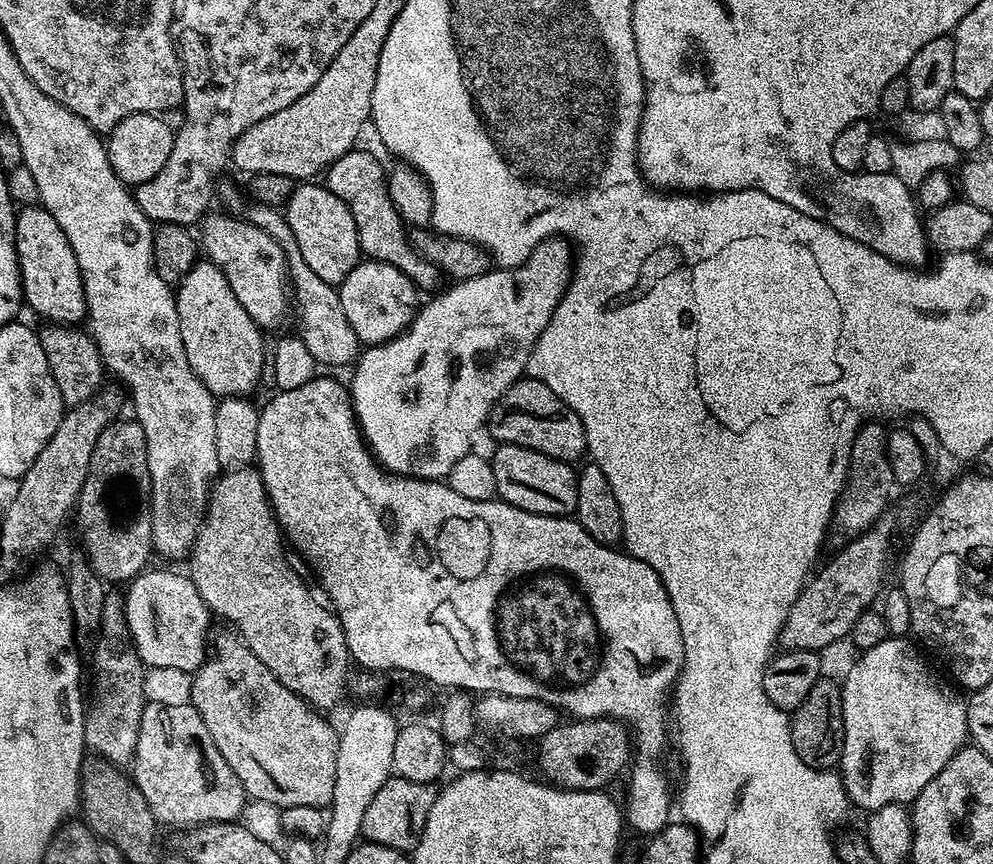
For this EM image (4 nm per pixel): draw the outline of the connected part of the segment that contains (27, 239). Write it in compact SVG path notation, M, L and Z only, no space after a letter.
M24 206L17 211L16 214L16 257L20 263L20 284L24 288L23 303L28 304L40 316L45 316L45 321L58 325L76 326L79 320L85 319L88 307L86 306L86 298L84 297L84 283L82 282L82 274L78 270L78 258L74 254L74 250L70 250L70 242L66 242L66 234L62 234L62 226L58 226L58 222L54 222L54 218L48 213L43 206Z

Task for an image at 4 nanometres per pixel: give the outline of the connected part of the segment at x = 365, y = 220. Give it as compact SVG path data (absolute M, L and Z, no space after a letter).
M353 150L342 154L326 169L326 186L354 214L354 226L358 230L358 242L361 253L367 259L381 260L395 268L401 268L409 276L417 289L432 288L442 280L440 269L435 268L429 260L424 260L416 252L416 247L408 241L409 229L404 219L394 208L388 193L388 177L386 168L380 165L380 160L372 152Z

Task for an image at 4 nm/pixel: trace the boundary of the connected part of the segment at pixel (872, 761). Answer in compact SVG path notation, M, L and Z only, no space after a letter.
M889 638L886 642L878 642L878 646L874 646L870 650L860 652L857 655L856 665L848 672L848 677L842 680L842 714L844 715L844 745L842 746L842 754L840 755L840 763L838 771L840 779L844 781L844 788L848 791L848 797L853 805L856 804L860 808L868 808L867 810L875 810L882 806L890 806L891 804L911 805L913 800L918 798L918 794L926 786L926 782L930 782L930 778L934 778L934 774L938 774L938 770L942 770L942 766L946 766L946 762L950 762L950 758L954 758L954 754L959 748L965 747L966 741L969 739L968 734L968 710L963 699L952 693L953 685L951 683L943 684L934 673L928 669L928 664L908 645L909 641L904 638Z

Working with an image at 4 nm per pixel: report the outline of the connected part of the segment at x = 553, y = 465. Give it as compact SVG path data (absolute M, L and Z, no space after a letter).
M500 444L497 449L496 453L491 453L490 459L496 482L496 496L499 499L543 516L571 517L575 513L578 502L578 472L569 461L555 460L538 450L530 450L517 444Z

